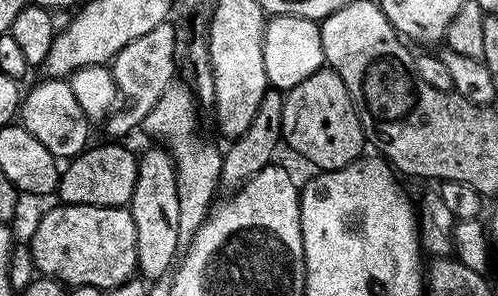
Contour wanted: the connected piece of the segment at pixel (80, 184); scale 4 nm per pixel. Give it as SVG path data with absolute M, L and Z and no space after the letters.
M124 143L108 144L112 145L93 144L63 166L58 190L59 200L63 204L124 207L131 202L140 174L137 154L132 154Z

